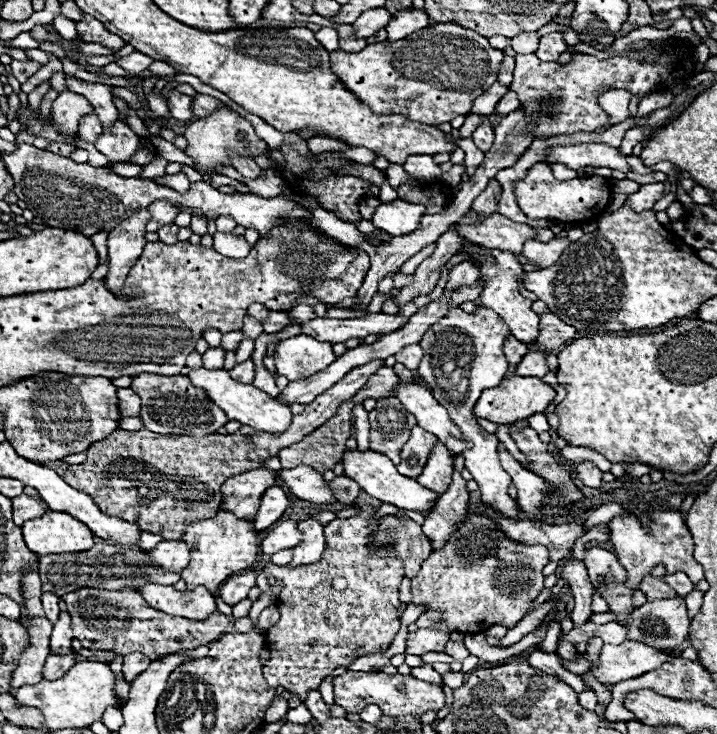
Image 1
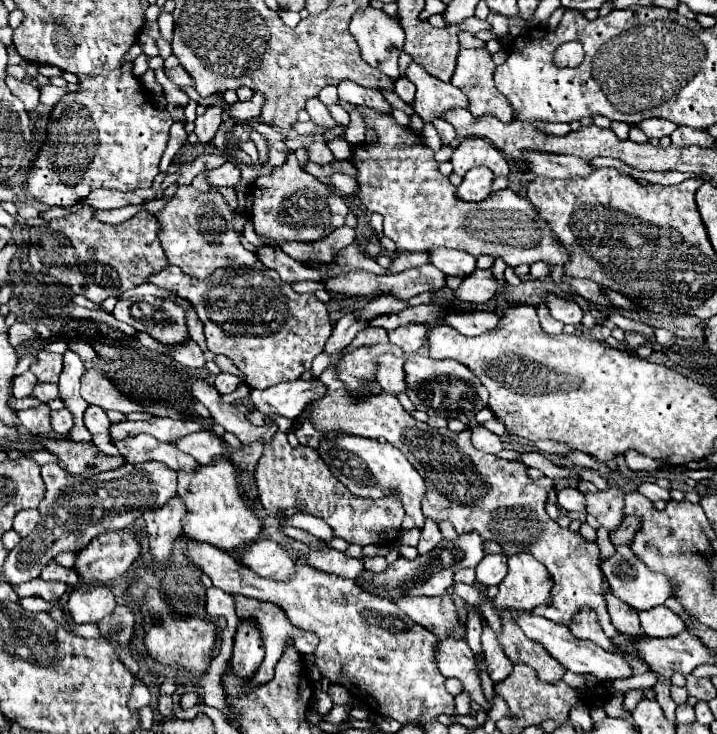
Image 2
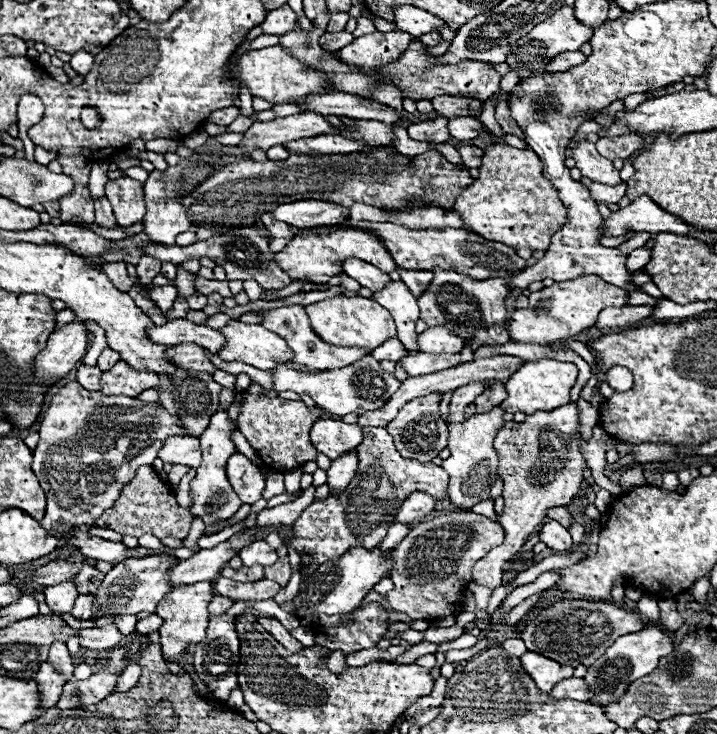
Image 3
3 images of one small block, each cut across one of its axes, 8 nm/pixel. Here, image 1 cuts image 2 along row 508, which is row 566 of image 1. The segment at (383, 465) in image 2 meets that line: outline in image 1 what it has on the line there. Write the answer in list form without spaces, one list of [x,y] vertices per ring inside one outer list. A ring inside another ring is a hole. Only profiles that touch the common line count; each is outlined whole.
[[[384,516],[380,522],[380,530],[374,534],[372,548],[378,550],[382,546],[394,546],[398,550],[398,558],[404,562],[404,570],[408,578],[414,578],[420,572],[422,562],[430,556],[432,544],[422,534],[420,524],[408,520],[402,524],[394,516]]]

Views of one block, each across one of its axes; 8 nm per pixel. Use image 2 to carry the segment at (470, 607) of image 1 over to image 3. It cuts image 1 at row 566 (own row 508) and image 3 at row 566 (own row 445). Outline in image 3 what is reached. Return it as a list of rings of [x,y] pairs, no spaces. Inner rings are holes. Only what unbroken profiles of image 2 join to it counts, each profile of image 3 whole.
[[[470,510],[450,512],[416,524],[390,552],[394,562],[390,570],[394,590],[388,592],[390,608],[408,614],[414,620],[438,620],[462,612],[464,588],[458,580],[464,578],[468,582],[472,564],[476,564],[480,556],[486,556],[496,544],[502,542],[504,528],[496,520]]]

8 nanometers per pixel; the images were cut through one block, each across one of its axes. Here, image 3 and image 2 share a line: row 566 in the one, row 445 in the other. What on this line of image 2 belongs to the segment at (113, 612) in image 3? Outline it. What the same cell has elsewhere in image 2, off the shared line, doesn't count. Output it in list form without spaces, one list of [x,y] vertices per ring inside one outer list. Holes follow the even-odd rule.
[[[148,434],[124,438],[120,442],[114,442],[114,446],[118,448],[120,456],[124,456],[126,462],[130,462],[130,464],[158,460],[158,462],[164,462],[166,466],[170,466],[176,472],[178,470],[190,472],[190,470],[198,468],[196,460],[192,456],[180,452],[176,446],[158,442],[154,436],[148,436]]]

